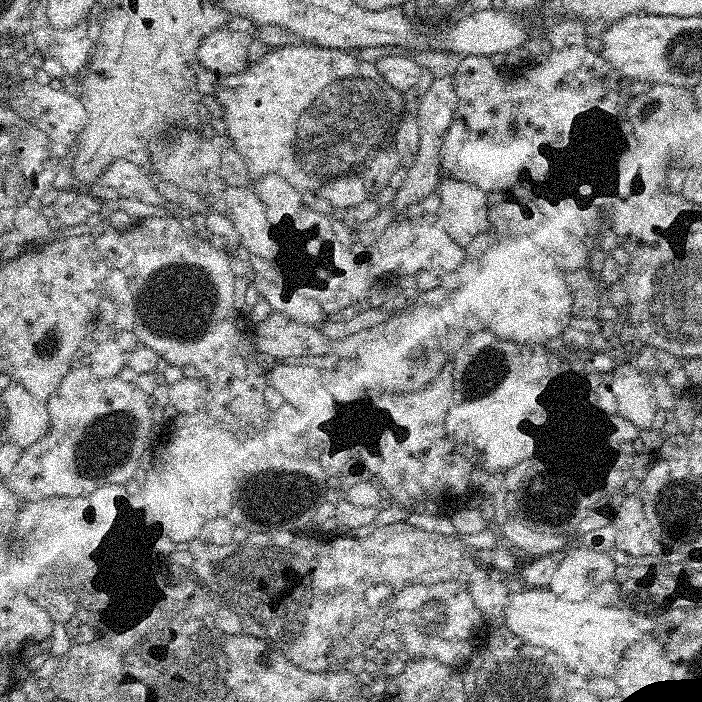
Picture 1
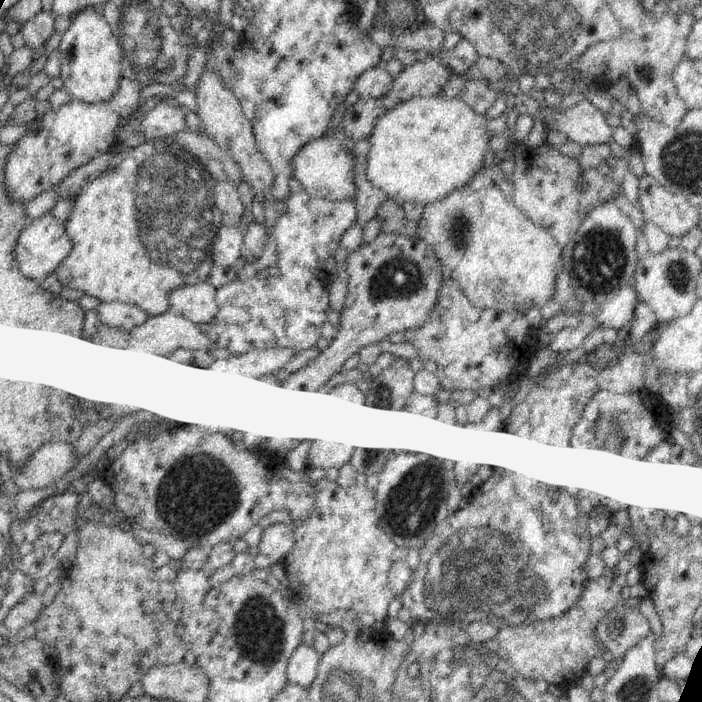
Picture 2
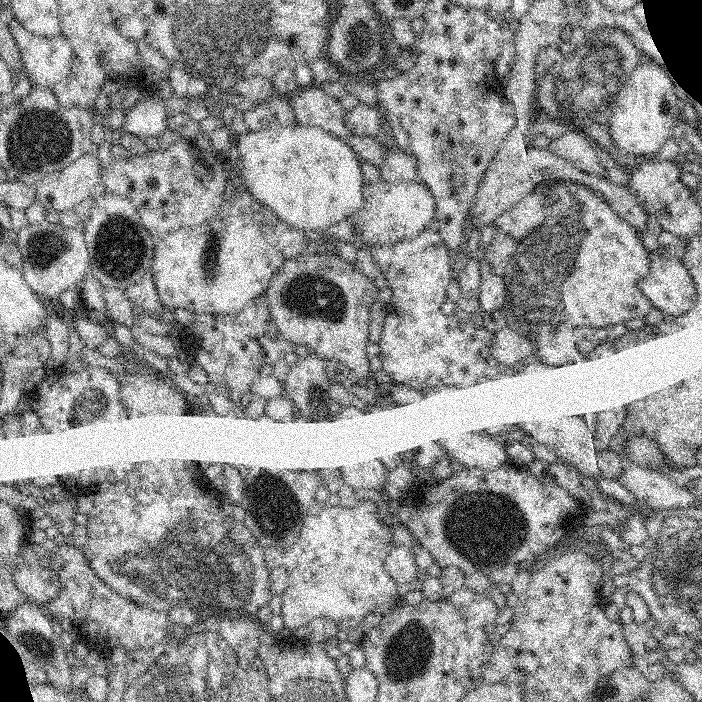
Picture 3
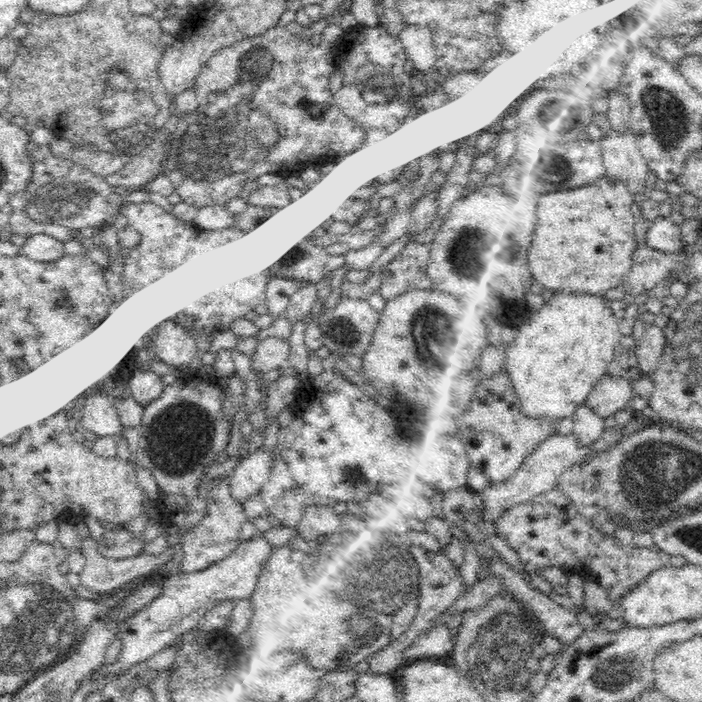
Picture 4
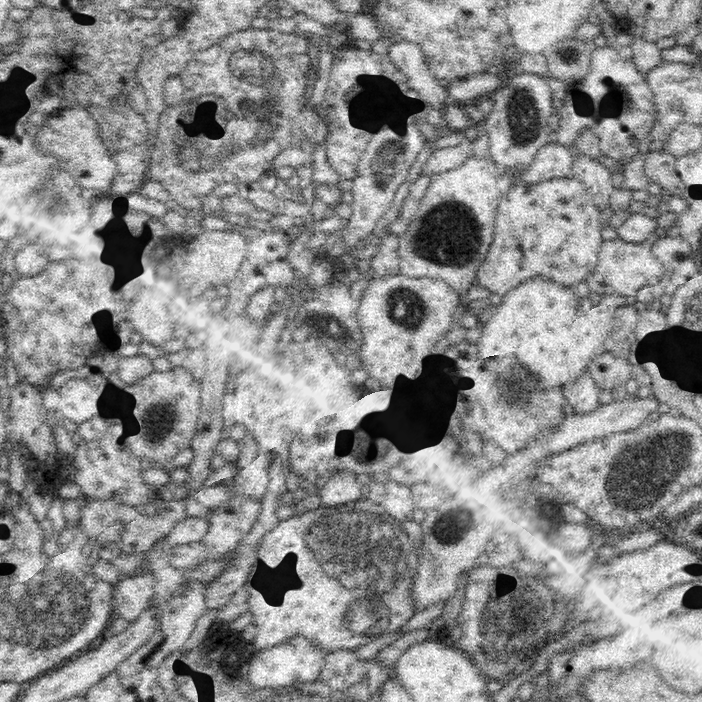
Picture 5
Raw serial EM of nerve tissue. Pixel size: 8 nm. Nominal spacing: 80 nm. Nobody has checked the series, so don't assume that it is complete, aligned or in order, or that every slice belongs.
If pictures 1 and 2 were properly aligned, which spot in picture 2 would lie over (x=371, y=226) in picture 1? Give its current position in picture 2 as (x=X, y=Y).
(x=269, y=251)

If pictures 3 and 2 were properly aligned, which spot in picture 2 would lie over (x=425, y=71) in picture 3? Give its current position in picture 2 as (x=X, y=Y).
(x=324, y=35)

